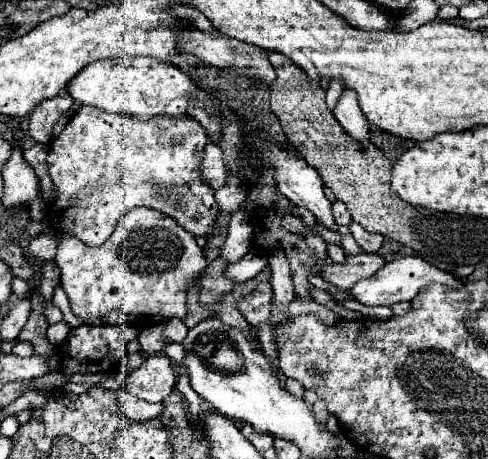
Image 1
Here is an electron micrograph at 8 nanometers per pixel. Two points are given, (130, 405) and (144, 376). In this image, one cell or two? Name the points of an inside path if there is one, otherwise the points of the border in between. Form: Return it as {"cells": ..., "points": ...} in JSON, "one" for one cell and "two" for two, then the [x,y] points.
{"cells":"two","points":[[123,390],[132,393],[134,396],[136,396],[136,398],[139,398],[140,400],[145,400],[146,402],[153,403],[162,403]]}

